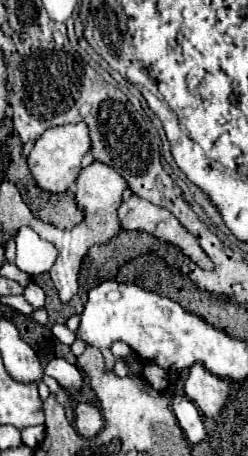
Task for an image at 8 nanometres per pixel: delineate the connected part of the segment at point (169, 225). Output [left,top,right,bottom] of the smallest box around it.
[118,192,212,270]

